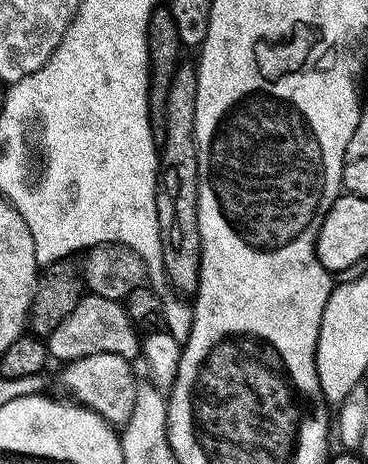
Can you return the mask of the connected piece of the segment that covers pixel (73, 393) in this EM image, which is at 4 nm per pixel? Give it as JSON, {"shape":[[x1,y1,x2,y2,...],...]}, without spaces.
{"shape":[[85,355,76,361,66,362,60,368,63,370,59,373,59,385,74,404,101,415,101,419,112,427,123,427,129,423,139,387,131,368,132,362,121,355]]}

